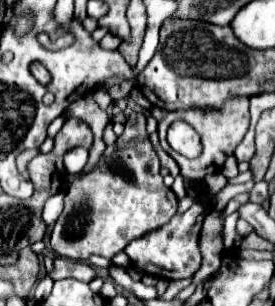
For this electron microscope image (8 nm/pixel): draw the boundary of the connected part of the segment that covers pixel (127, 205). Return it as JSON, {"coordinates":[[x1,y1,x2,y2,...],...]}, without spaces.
{"coordinates":[[135,112,129,116,129,120,125,124,125,132,117,140,117,144,107,146,107,150,103,152,101,164,97,164,97,168,93,172,83,174,69,186,69,190,65,194,65,210,61,212,57,224,51,232,51,248,59,256,71,258,71,260,87,260,91,254,111,260,131,240,141,238,143,234,167,224,171,220,171,216,177,212,177,204,179,204,177,196,173,194,171,188,167,188,163,184,163,176,159,174,159,158,157,158,149,138,147,138,147,132,145,132,145,114]]}

